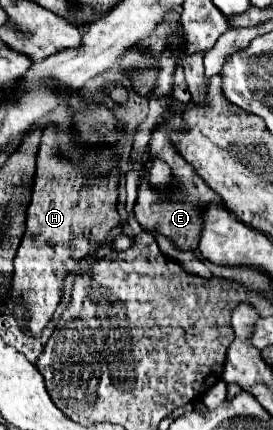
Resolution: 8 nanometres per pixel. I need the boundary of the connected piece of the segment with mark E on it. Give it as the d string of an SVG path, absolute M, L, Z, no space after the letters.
M175 112L175 114L165 114L165 124L163 128L155 130L153 136L151 136L151 146L149 146L149 152L159 156L161 160L165 160L171 168L173 168L173 176L177 180L177 186L175 190L169 194L169 198L163 198L159 192L153 192L153 188L147 186L147 180L143 178L141 180L141 186L139 186L139 198L137 198L137 204L135 204L135 218L137 222L143 226L145 232L157 232L157 234L163 234L165 238L169 238L177 248L181 250L195 250L197 244L199 244L199 234L201 234L201 208L209 202L215 202L221 206L221 198L211 192L211 188L207 188L207 184L201 180L201 176L193 170L191 164L187 164L175 148L171 148L171 128L179 126L181 124L181 112Z

